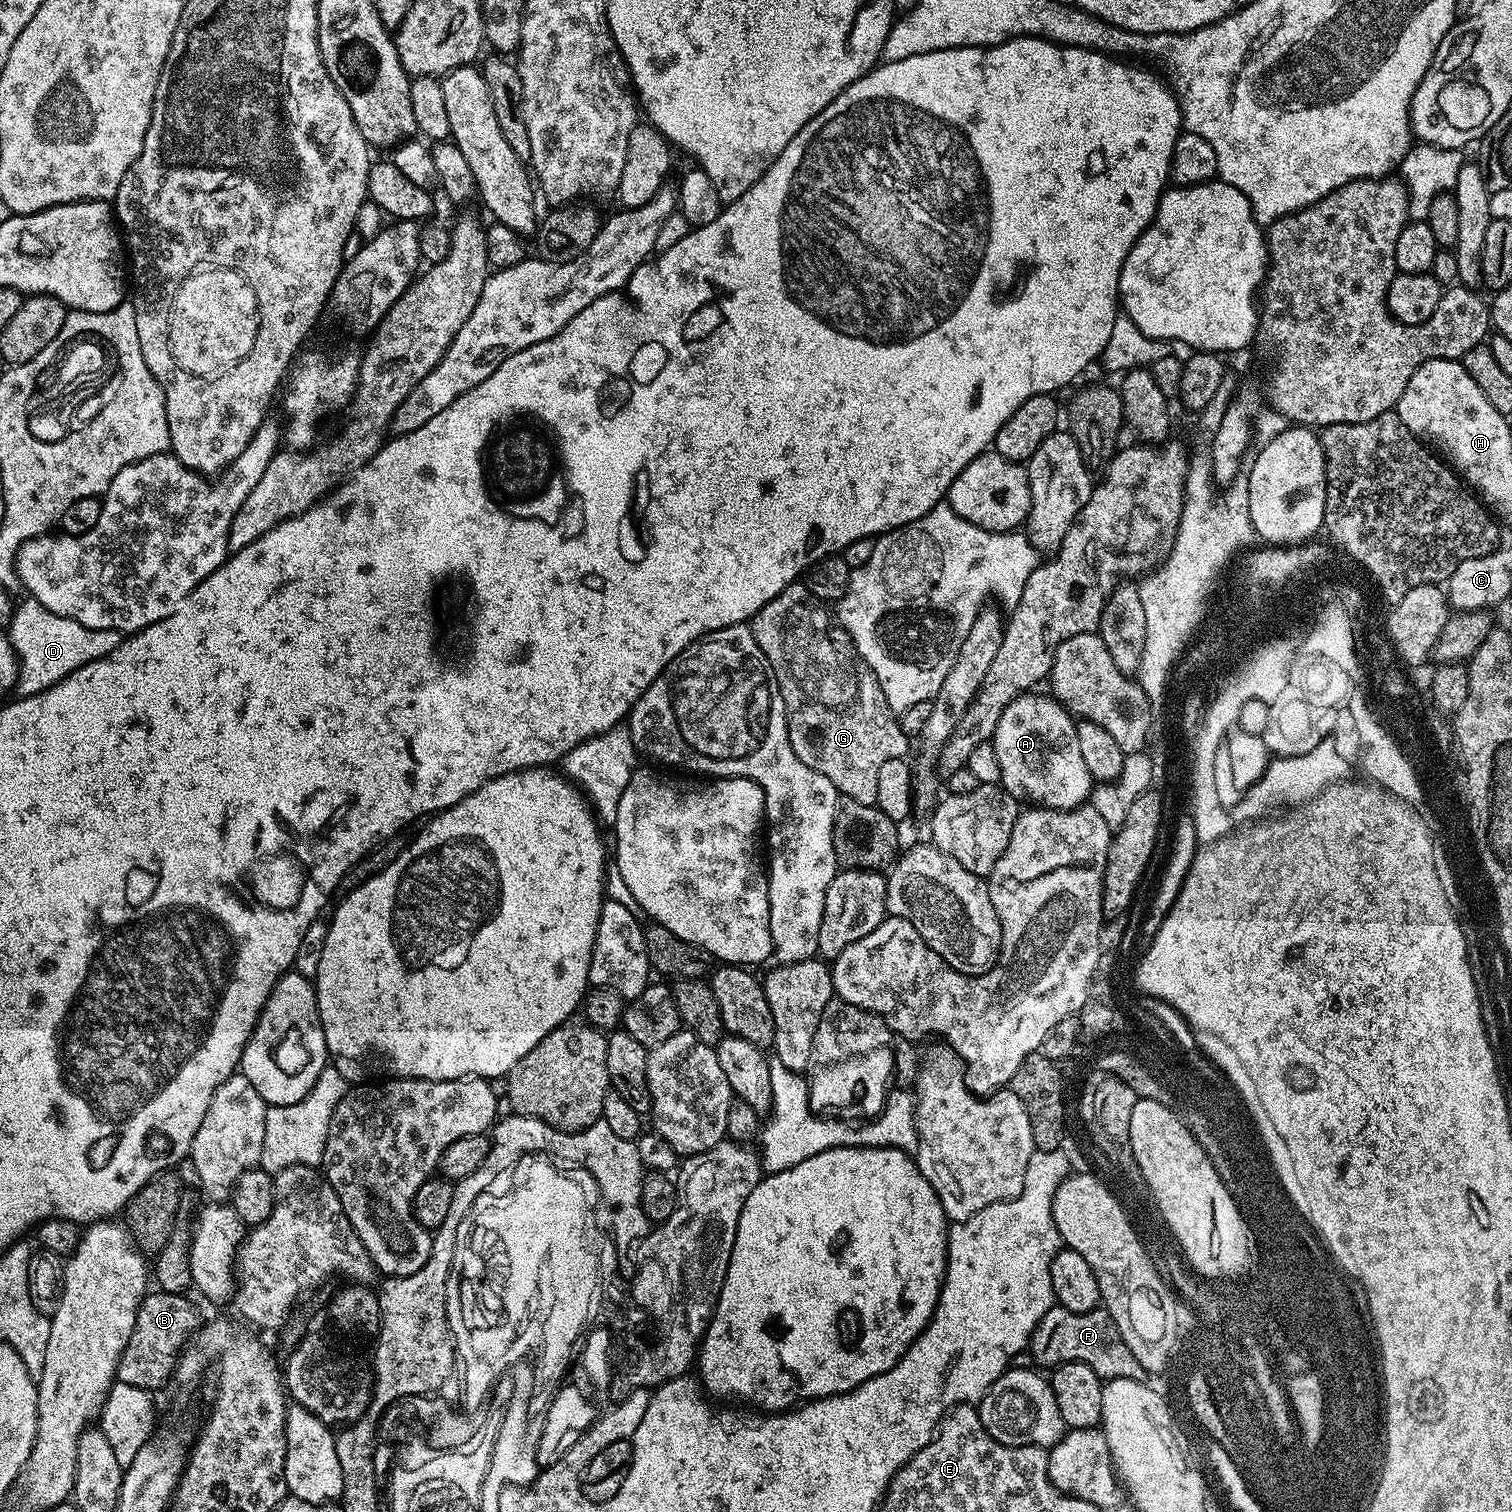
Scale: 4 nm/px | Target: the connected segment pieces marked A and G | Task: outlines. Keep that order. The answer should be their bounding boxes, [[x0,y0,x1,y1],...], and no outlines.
[[990,690,1094,810],[750,582,910,804]]

